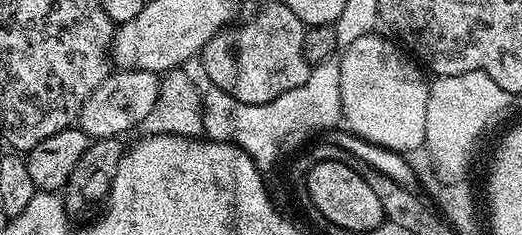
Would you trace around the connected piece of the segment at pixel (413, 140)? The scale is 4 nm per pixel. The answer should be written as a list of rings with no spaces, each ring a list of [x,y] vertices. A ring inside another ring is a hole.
[[[374,33],[344,44],[340,52],[343,123],[359,138],[388,150],[421,151],[425,147],[430,80],[425,79],[426,72],[392,38],[389,39]]]

